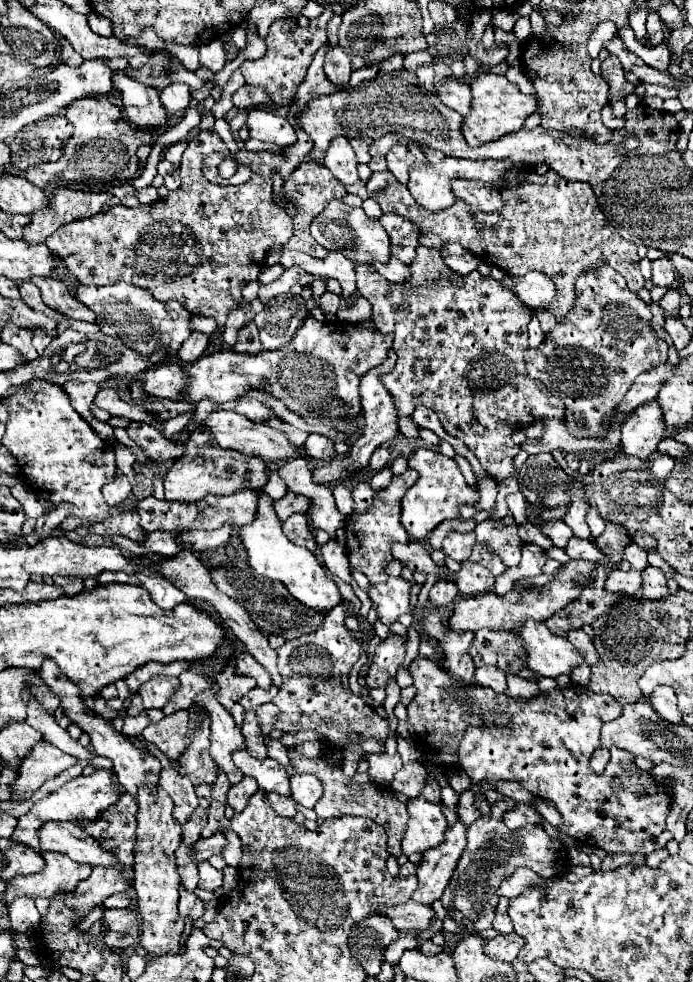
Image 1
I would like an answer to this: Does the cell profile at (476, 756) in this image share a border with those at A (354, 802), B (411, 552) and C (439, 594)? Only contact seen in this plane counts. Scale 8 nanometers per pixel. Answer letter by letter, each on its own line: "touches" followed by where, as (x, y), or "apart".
A: apart
B: apart
C: apart

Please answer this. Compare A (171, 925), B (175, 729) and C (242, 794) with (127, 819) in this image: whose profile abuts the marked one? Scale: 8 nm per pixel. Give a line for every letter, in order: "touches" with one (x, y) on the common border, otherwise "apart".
A: touches (136, 830)
B: apart
C: apart

